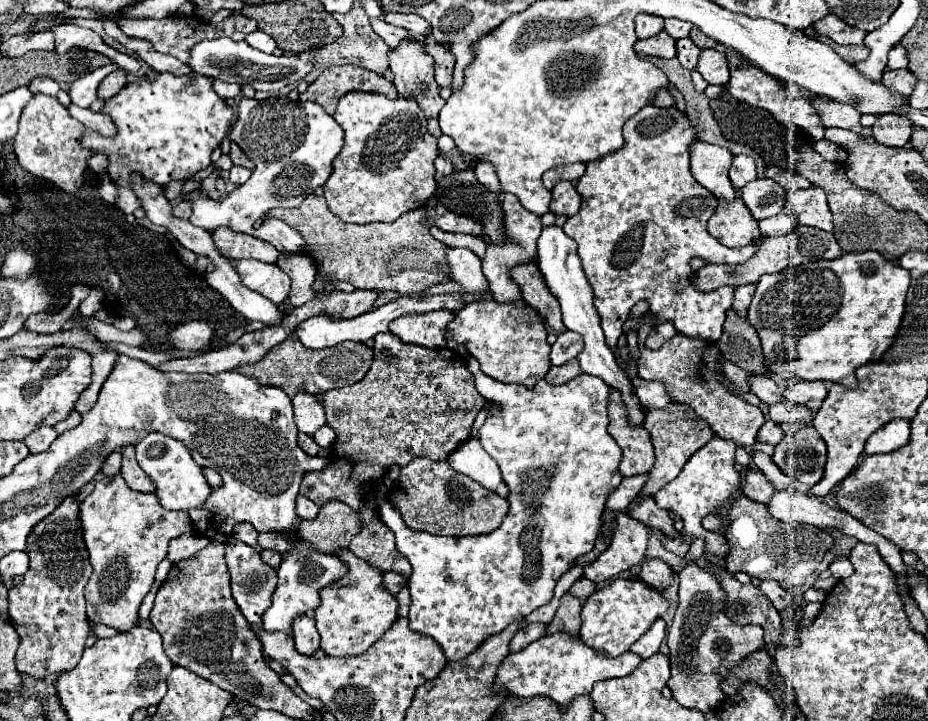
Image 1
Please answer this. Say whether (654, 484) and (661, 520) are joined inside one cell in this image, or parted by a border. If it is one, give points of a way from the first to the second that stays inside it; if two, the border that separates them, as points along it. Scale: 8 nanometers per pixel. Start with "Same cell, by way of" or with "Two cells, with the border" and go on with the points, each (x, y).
Two cells, with the border (637, 499), (643, 500), (645, 499), (645, 497), (654, 496)

